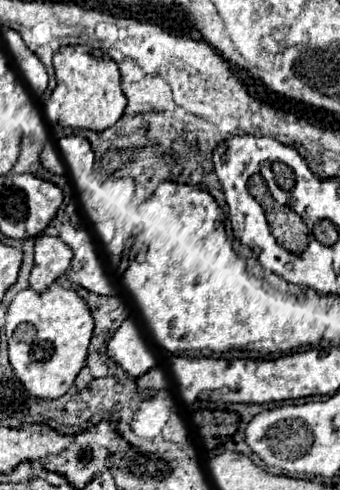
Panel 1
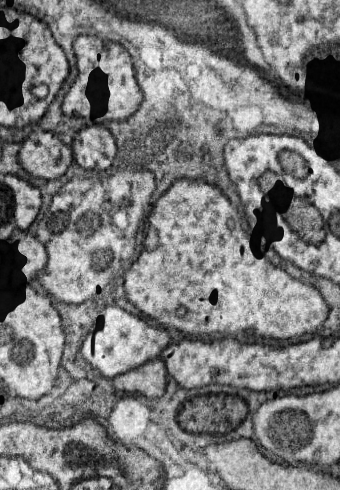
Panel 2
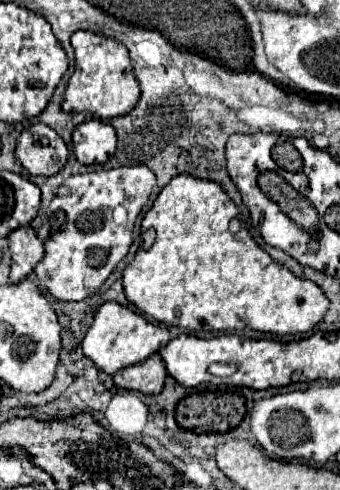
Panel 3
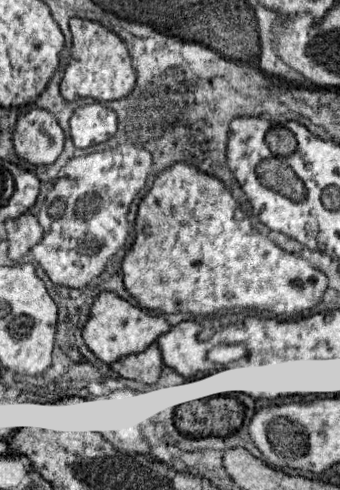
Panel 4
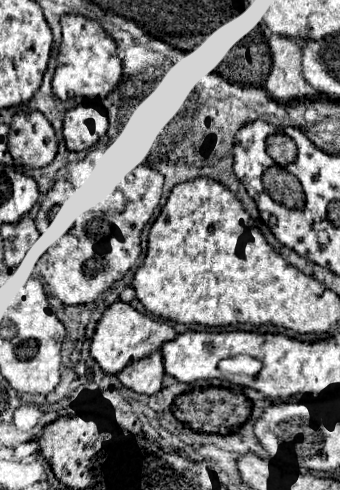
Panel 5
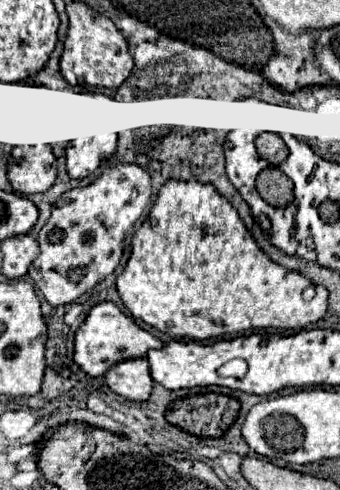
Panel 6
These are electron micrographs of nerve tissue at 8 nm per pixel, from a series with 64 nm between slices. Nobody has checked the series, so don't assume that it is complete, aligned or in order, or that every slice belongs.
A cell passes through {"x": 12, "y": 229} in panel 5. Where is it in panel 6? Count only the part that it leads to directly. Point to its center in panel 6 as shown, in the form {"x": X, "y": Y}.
{"x": 19, "y": 250}

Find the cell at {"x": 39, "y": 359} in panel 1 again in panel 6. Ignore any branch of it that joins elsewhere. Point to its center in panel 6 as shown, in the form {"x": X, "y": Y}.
{"x": 9, "y": 343}

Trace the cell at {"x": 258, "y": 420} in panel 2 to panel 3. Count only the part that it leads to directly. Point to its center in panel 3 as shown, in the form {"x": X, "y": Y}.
{"x": 316, "y": 424}

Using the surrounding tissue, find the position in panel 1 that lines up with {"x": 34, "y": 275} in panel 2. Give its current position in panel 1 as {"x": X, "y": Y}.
{"x": 57, "y": 269}

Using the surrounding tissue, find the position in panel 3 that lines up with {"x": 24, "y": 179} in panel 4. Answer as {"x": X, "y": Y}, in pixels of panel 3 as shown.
{"x": 25, "y": 186}

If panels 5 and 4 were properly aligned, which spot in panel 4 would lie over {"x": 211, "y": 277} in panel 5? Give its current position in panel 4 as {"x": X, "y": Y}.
{"x": 202, "y": 262}

